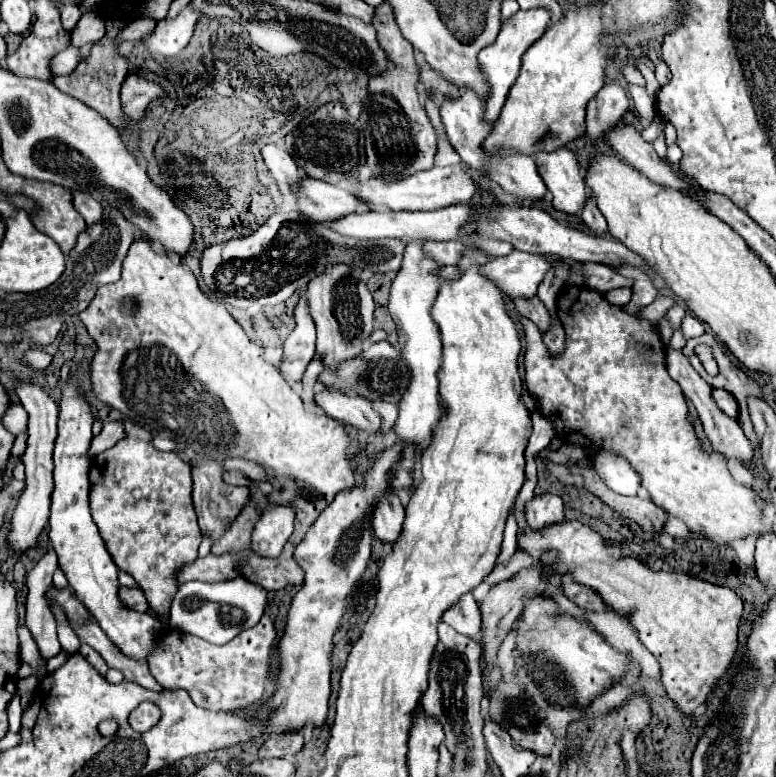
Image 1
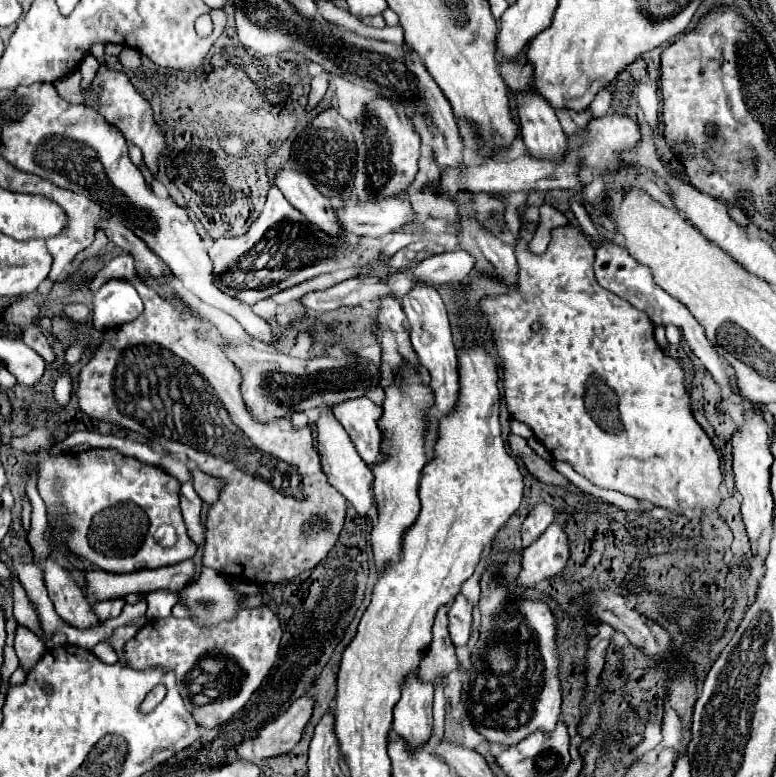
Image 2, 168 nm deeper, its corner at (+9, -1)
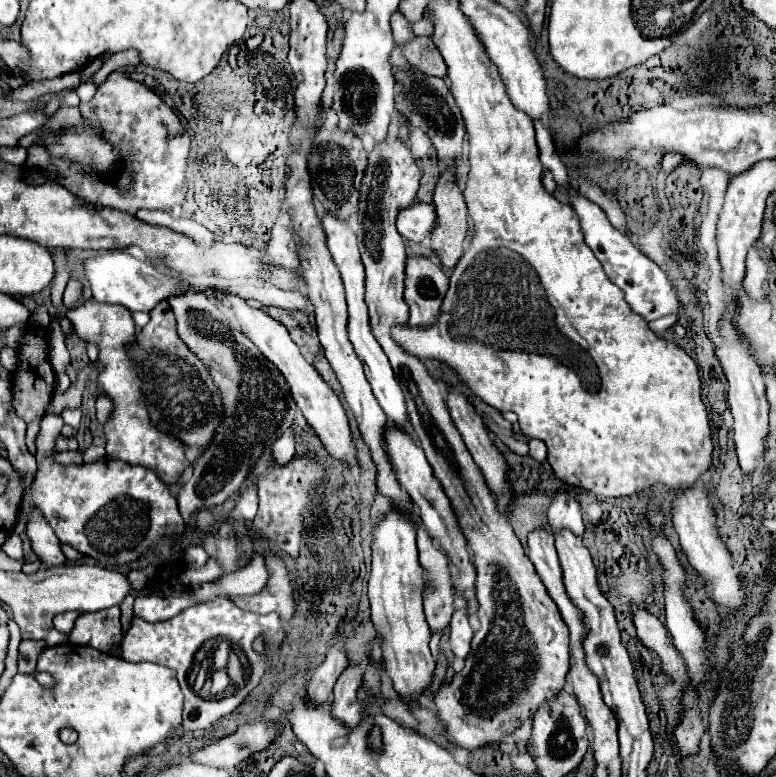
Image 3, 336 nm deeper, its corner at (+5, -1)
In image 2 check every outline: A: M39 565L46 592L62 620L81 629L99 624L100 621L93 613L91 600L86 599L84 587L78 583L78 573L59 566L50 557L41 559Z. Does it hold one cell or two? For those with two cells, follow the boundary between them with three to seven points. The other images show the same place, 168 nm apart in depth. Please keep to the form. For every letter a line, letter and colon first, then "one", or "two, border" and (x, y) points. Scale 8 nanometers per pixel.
A: one

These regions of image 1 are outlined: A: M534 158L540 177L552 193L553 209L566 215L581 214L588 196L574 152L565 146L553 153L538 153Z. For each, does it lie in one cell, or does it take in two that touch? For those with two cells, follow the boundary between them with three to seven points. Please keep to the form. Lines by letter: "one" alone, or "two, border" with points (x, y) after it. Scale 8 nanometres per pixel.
A: one

